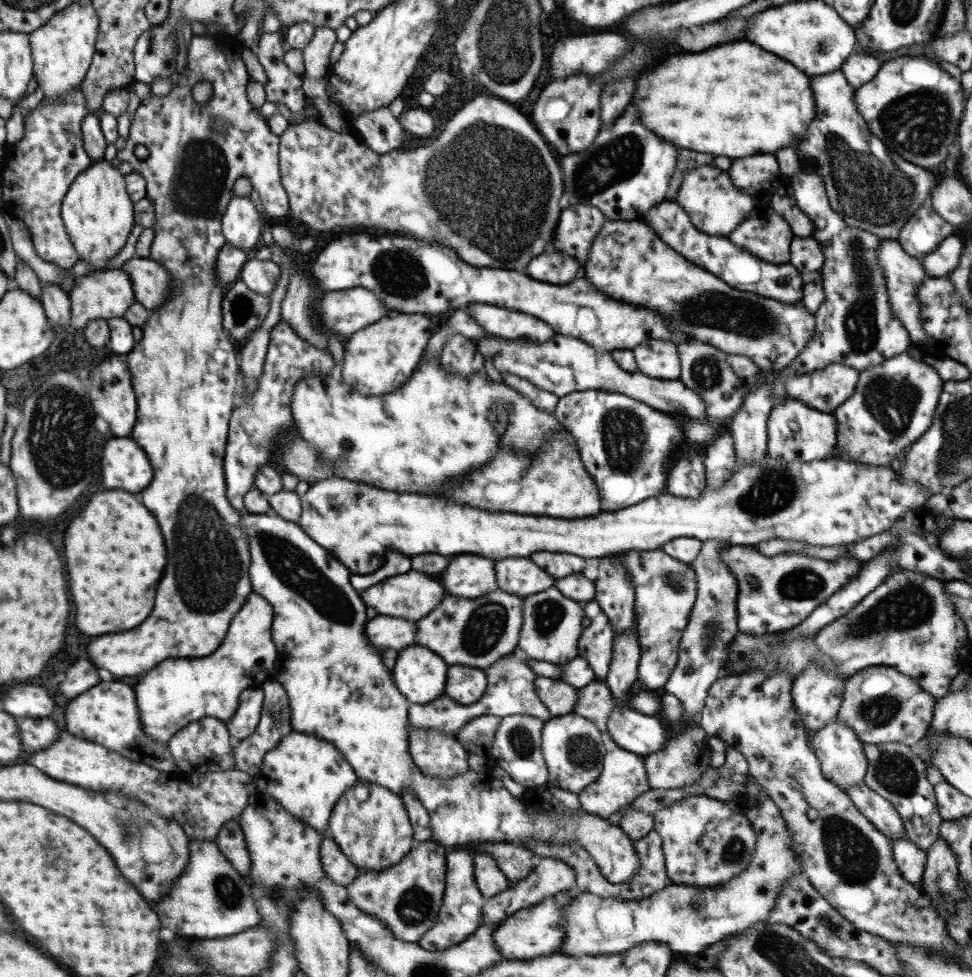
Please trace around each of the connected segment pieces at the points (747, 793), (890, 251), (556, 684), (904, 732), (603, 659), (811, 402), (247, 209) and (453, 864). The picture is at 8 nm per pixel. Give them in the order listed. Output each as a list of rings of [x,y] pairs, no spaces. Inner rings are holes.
[[[751,775],[744,782],[741,795],[744,815],[755,830],[755,846],[751,862],[737,876],[711,888],[671,883],[638,901],[580,893],[564,908],[565,940],[559,954],[621,955],[629,948],[655,941],[665,944],[672,953],[695,955],[727,936],[766,921],[782,884],[790,876],[801,873],[800,860],[792,850],[790,834],[777,805]]]
[[[881,239],[879,247],[876,248],[876,257],[884,276],[891,312],[908,332],[911,344],[920,347],[927,340],[927,334],[922,329],[922,320],[919,318],[919,303],[916,299],[918,286],[926,278],[920,259],[909,256],[895,239]]]
[[[536,673],[534,691],[545,705],[550,717],[569,715],[576,703],[575,688],[561,681],[558,677],[548,677]]]
[[[867,667],[844,680],[842,701],[836,718],[845,726],[852,727],[863,744],[897,742],[913,748],[928,732],[934,702],[935,698],[910,676],[891,667]]]
[[[597,601],[581,604],[589,625],[581,629],[577,639],[577,656],[584,658],[598,680],[606,677],[615,634]]]
[[[831,363],[825,368],[813,369],[813,372],[807,374],[790,372],[785,366],[779,371],[779,377],[784,382],[783,387],[785,387],[788,398],[794,398],[813,410],[832,415],[833,411],[851,396],[858,381],[858,373],[858,370],[849,368],[845,364]]]
[[[249,197],[230,199],[222,214],[221,228],[226,243],[247,252],[253,252],[261,243],[263,220]]]
[[[457,850],[446,854],[446,871],[441,906],[438,908],[437,917],[429,928],[416,943],[420,948],[428,952],[445,951],[455,944],[463,942],[466,937],[482,924],[482,906],[485,898],[481,896],[473,878],[473,856],[474,852],[467,850]]]

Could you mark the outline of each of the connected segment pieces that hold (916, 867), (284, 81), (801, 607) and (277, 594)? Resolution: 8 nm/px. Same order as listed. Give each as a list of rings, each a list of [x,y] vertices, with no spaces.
[[[905,835],[891,839],[890,847],[901,878],[909,884],[919,884],[926,861],[926,851],[917,848]]]
[[[263,32],[253,47],[268,81],[264,84],[265,101],[281,103],[288,108],[292,118],[298,118],[304,108],[304,93],[301,90],[300,75],[290,72],[283,62],[279,32]]]
[[[728,544],[719,554],[737,581],[736,627],[739,632],[751,636],[777,634],[797,626],[814,608],[855,578],[863,563],[845,554],[835,560],[809,558],[802,552],[767,558],[752,545]]]
[[[242,511],[241,517],[241,522],[240,525],[244,529],[244,533],[246,536],[246,539],[248,540],[248,549],[249,549],[249,583],[250,583],[250,589],[252,592],[255,594],[258,594],[259,596],[262,596],[265,598],[265,600],[270,604],[270,607],[272,608],[273,611],[273,618],[272,618],[272,623],[271,623],[271,638],[273,641],[273,644],[275,645],[275,648],[277,649],[277,656],[276,659],[274,660],[274,669],[273,669],[273,675],[272,679],[277,681],[282,687],[283,690],[285,690],[287,698],[288,698],[288,705],[289,705],[289,714],[290,714],[290,721],[291,721],[291,726],[293,731],[305,733],[305,734],[310,734],[311,736],[316,736],[319,739],[323,739],[325,741],[330,741],[335,748],[340,751],[344,759],[349,763],[349,766],[352,766],[353,772],[355,773],[355,776],[358,778],[358,780],[363,780],[364,782],[369,782],[369,783],[374,783],[377,786],[381,786],[383,788],[388,788],[391,792],[397,793],[398,795],[401,794],[403,791],[407,791],[408,793],[413,793],[416,797],[417,800],[421,801],[421,804],[425,807],[425,810],[427,811],[427,814],[429,815],[429,824],[430,824],[430,829],[432,832],[432,835],[430,836],[430,839],[437,842],[441,843],[444,846],[453,846],[454,844],[469,844],[472,842],[508,842],[511,844],[524,844],[524,842],[527,839],[537,839],[541,840],[542,843],[575,843],[577,844],[577,847],[583,847],[587,852],[588,855],[594,860],[594,862],[597,865],[597,868],[600,870],[600,872],[603,875],[603,878],[607,880],[607,882],[613,883],[613,884],[619,884],[623,882],[624,880],[629,880],[631,876],[635,876],[637,874],[637,868],[639,868],[639,860],[637,859],[637,854],[635,853],[635,850],[633,849],[633,841],[619,828],[617,825],[611,825],[611,822],[605,818],[601,818],[599,816],[595,816],[593,814],[589,814],[588,812],[585,812],[580,808],[580,810],[576,810],[576,812],[548,812],[545,811],[545,809],[535,809],[535,805],[530,804],[530,806],[526,807],[517,797],[513,797],[509,795],[507,790],[503,787],[502,782],[499,779],[493,778],[493,777],[488,777],[485,775],[485,773],[480,773],[480,772],[475,772],[471,770],[465,771],[463,774],[458,774],[457,776],[454,776],[453,778],[435,778],[434,776],[425,776],[422,774],[422,772],[413,764],[413,761],[411,760],[410,754],[408,753],[408,719],[407,719],[407,709],[409,706],[409,702],[406,700],[406,698],[395,688],[394,682],[392,681],[392,675],[391,672],[389,672],[385,665],[383,665],[383,662],[381,662],[381,657],[379,652],[375,650],[373,652],[373,648],[369,648],[369,644],[367,644],[367,640],[365,640],[365,636],[363,636],[363,624],[365,624],[365,620],[361,622],[361,624],[357,624],[357,618],[365,618],[365,604],[359,600],[359,596],[353,592],[353,588],[349,586],[349,570],[343,566],[343,564],[339,564],[333,556],[331,556],[322,546],[319,546],[318,544],[315,544],[313,540],[309,538],[302,530],[297,526],[297,523],[285,520],[284,518],[281,518],[280,516],[274,515],[273,513],[265,513],[265,514],[251,514],[246,511]]]

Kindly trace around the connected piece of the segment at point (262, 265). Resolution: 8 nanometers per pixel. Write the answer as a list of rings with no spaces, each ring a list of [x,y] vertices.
[[[250,256],[241,267],[239,278],[250,291],[270,298],[271,291],[279,278],[279,266],[268,260]]]

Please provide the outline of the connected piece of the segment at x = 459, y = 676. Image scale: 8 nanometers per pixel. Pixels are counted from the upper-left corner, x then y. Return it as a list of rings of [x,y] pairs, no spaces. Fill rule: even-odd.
[[[453,664],[447,668],[445,695],[455,704],[468,705],[477,702],[485,692],[485,670]]]

